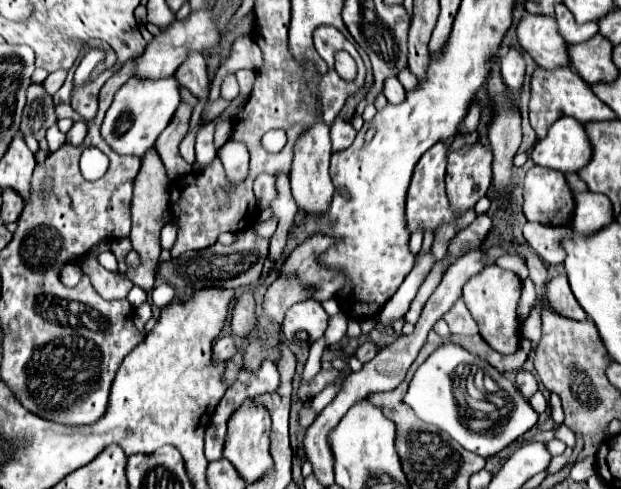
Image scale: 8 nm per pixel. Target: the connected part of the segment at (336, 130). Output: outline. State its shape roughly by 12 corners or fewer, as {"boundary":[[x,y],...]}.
{"boundary":[[336,118],[330,128],[332,152],[352,144],[356,130]]}

